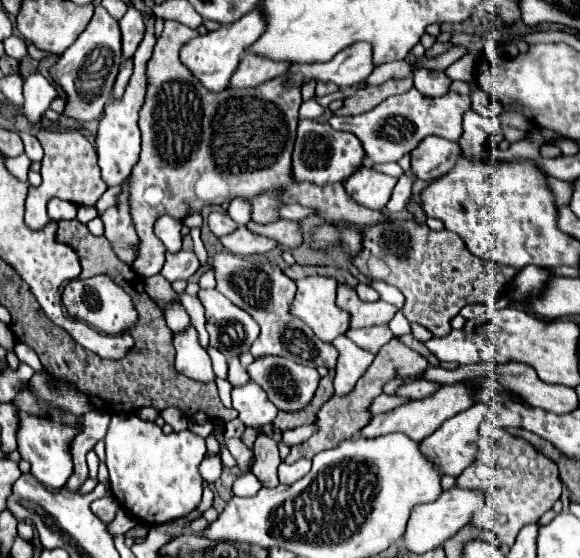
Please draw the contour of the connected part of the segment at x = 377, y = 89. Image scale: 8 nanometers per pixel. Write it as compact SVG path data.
M412 76L400 78L400 80L386 80L380 86L368 86L356 90L352 96L344 98L344 106L334 112L338 116L354 116L372 110L378 106L382 100L394 94L408 92L412 88Z

